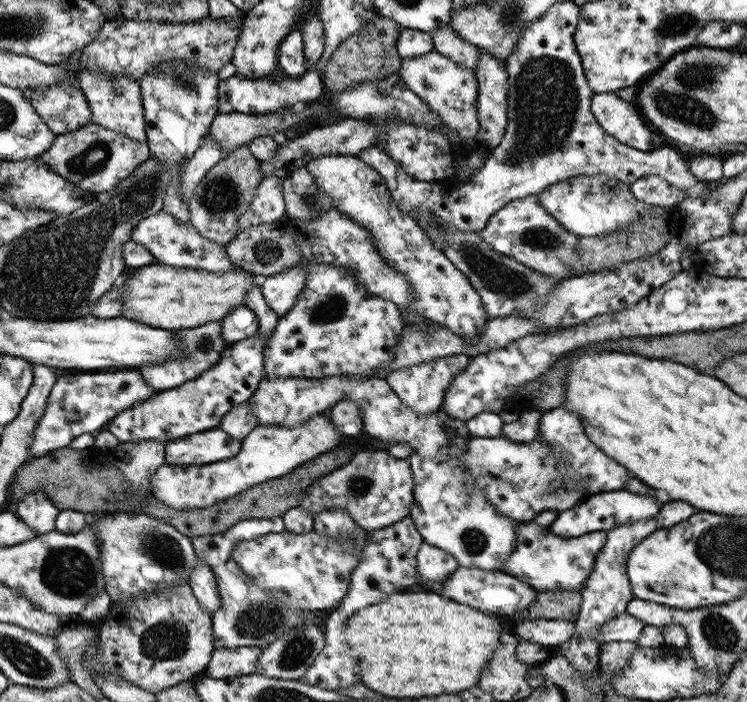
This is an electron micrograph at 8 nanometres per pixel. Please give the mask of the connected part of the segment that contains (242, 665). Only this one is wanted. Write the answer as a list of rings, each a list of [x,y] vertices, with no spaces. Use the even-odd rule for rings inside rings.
[[[242,646],[214,650],[204,673],[219,679],[254,674],[262,649],[259,646]]]

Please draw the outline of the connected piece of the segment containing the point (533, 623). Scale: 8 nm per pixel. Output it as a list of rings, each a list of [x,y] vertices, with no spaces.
[[[569,618],[519,620],[514,634],[520,636],[521,641],[554,648],[567,644],[568,640],[574,636],[574,621]]]

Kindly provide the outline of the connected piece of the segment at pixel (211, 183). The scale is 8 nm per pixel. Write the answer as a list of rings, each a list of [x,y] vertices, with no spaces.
[[[248,145],[224,154],[195,186],[193,197],[188,202],[192,226],[204,238],[226,246],[240,232],[237,220],[249,209],[263,177],[261,161],[254,158]]]

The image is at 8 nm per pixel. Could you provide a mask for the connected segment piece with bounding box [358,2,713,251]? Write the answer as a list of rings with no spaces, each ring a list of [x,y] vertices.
[[[560,2],[560,4],[554,4],[552,8],[546,10],[546,14],[544,14],[544,18],[540,18],[538,22],[532,22],[524,32],[522,32],[522,37],[518,39],[516,43],[516,48],[514,48],[514,52],[512,52],[512,56],[508,56],[508,60],[505,62],[505,70],[507,72],[508,79],[508,100],[507,100],[507,115],[508,115],[508,128],[506,128],[506,134],[504,134],[504,138],[502,138],[501,143],[496,146],[496,148],[492,149],[492,154],[485,158],[485,163],[482,165],[480,170],[475,171],[472,174],[472,177],[469,179],[468,184],[464,183],[440,183],[440,182],[426,182],[421,180],[416,180],[413,176],[410,176],[400,165],[399,162],[396,162],[394,159],[391,159],[388,154],[384,152],[381,148],[378,147],[370,147],[361,150],[358,156],[366,163],[368,166],[371,166],[381,174],[381,177],[384,179],[385,185],[391,194],[391,200],[395,202],[399,206],[399,209],[402,212],[407,212],[408,216],[411,216],[416,222],[419,223],[421,228],[428,235],[429,240],[432,241],[432,244],[443,250],[444,246],[444,237],[443,234],[439,231],[439,226],[434,223],[429,223],[425,221],[420,214],[421,210],[431,210],[433,212],[433,216],[435,216],[435,222],[446,222],[447,226],[451,226],[460,232],[474,232],[482,230],[488,219],[491,218],[492,214],[494,214],[497,210],[500,210],[500,207],[503,207],[507,202],[524,198],[530,195],[538,195],[543,190],[546,190],[549,186],[554,186],[554,184],[558,184],[559,182],[564,182],[564,180],[576,176],[596,176],[597,174],[605,174],[606,176],[614,176],[618,180],[625,182],[626,184],[631,185],[635,180],[640,178],[646,178],[647,176],[659,176],[669,182],[670,186],[674,188],[679,188],[685,192],[685,196],[687,198],[707,198],[709,194],[713,191],[711,187],[709,187],[708,183],[705,181],[699,181],[691,172],[688,166],[688,155],[681,155],[677,151],[674,151],[671,146],[662,146],[657,149],[652,149],[651,151],[640,151],[632,148],[630,146],[626,146],[622,144],[618,139],[614,139],[612,136],[606,134],[604,130],[600,127],[600,124],[596,121],[596,117],[593,115],[591,111],[591,98],[595,93],[591,86],[588,84],[587,75],[582,67],[582,59],[580,59],[580,55],[578,55],[578,51],[576,51],[576,43],[574,42],[574,34],[576,34],[576,28],[580,24],[580,8],[573,4],[572,2]]]

